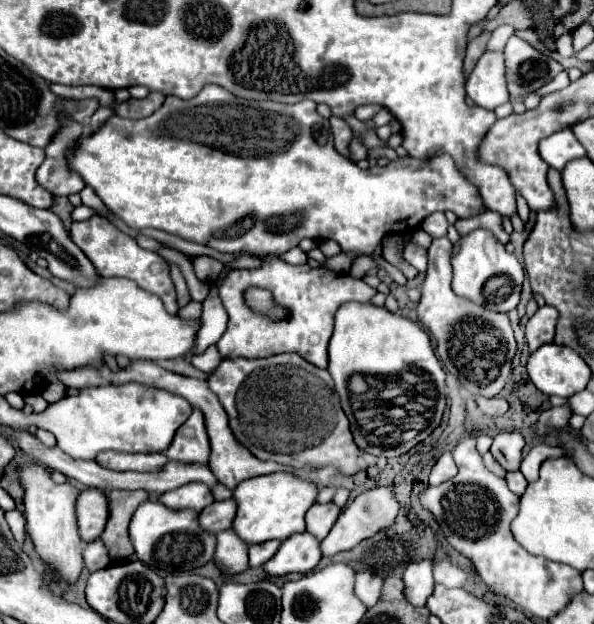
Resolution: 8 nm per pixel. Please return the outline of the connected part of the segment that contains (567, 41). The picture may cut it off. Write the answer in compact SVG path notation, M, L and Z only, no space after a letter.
M573 32L569 34L563 34L559 40L557 40L557 52L561 56L573 56Z

